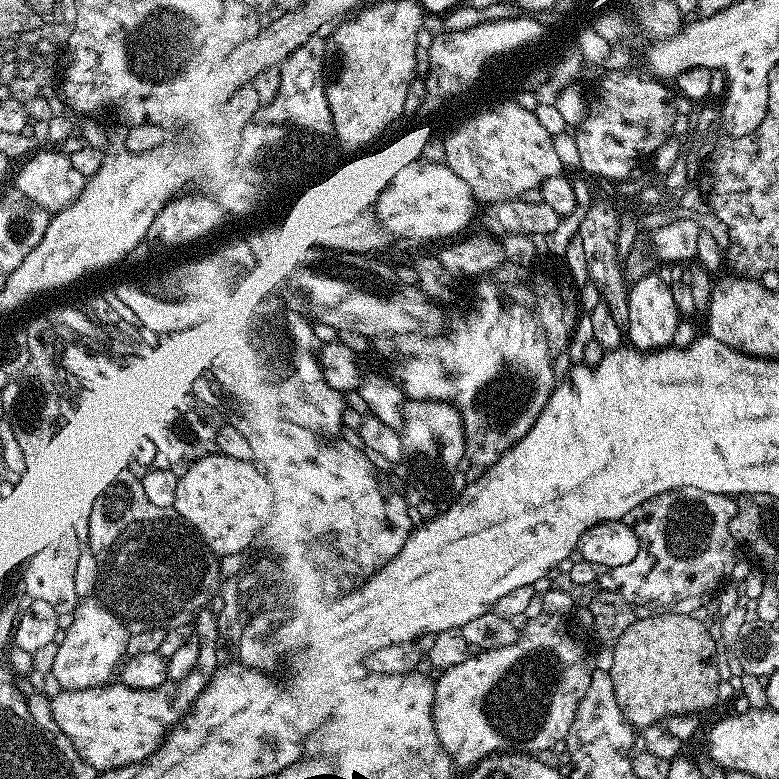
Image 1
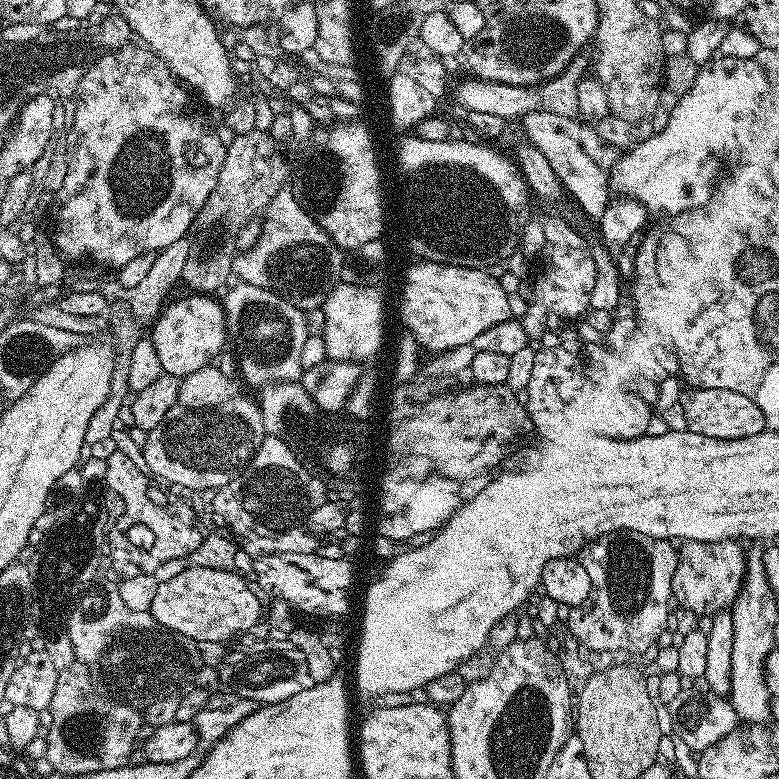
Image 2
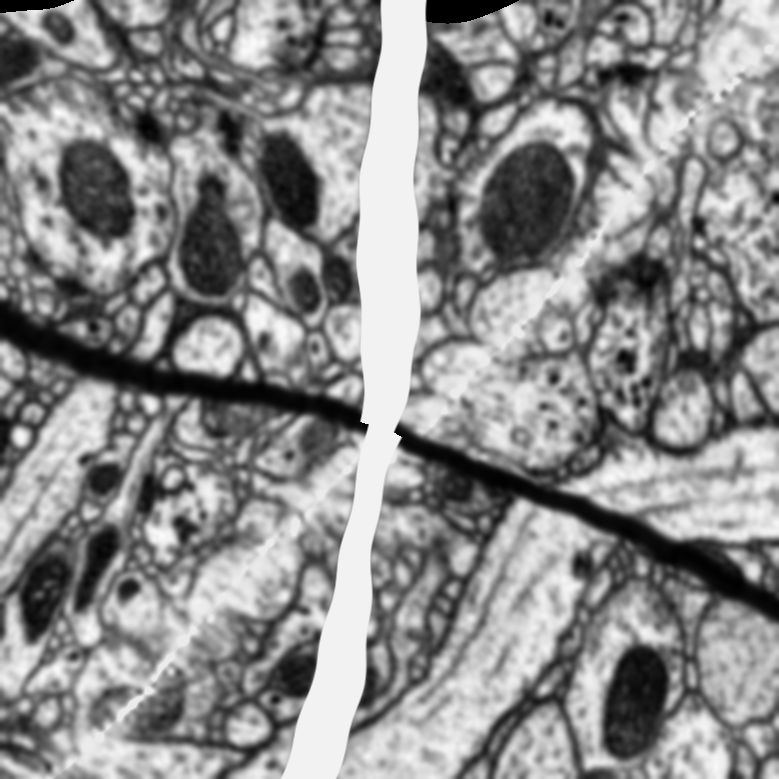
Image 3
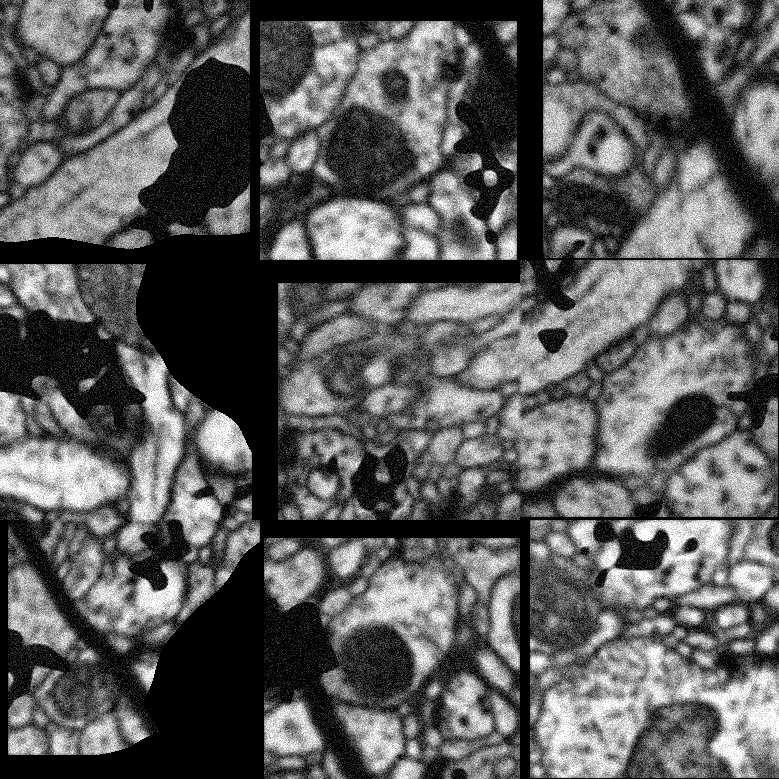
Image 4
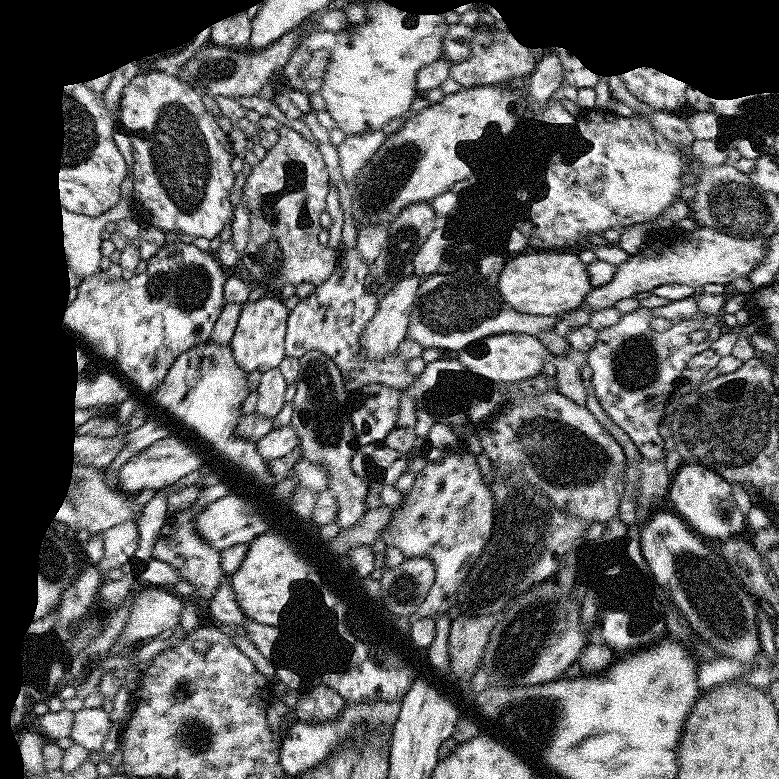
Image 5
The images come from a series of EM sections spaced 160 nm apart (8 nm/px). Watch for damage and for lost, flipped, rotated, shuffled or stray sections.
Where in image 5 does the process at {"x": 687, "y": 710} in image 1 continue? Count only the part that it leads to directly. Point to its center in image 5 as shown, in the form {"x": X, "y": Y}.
{"x": 739, "y": 761}

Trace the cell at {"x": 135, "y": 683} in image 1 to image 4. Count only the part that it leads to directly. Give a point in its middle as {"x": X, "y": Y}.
{"x": 40, "y": 161}

